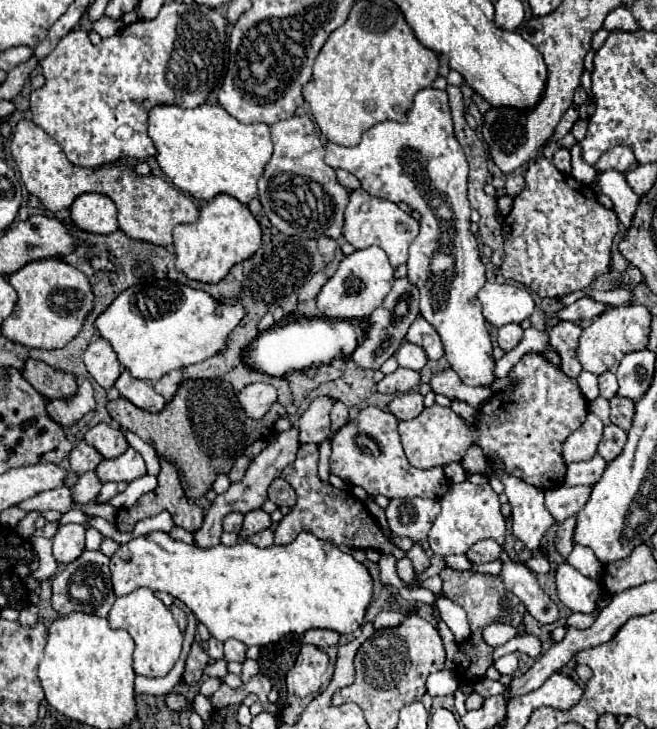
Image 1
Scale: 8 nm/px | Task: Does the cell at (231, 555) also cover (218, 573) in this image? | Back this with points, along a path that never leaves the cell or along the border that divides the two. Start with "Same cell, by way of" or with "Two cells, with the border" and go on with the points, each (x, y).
Same cell, by way of (222, 564)

